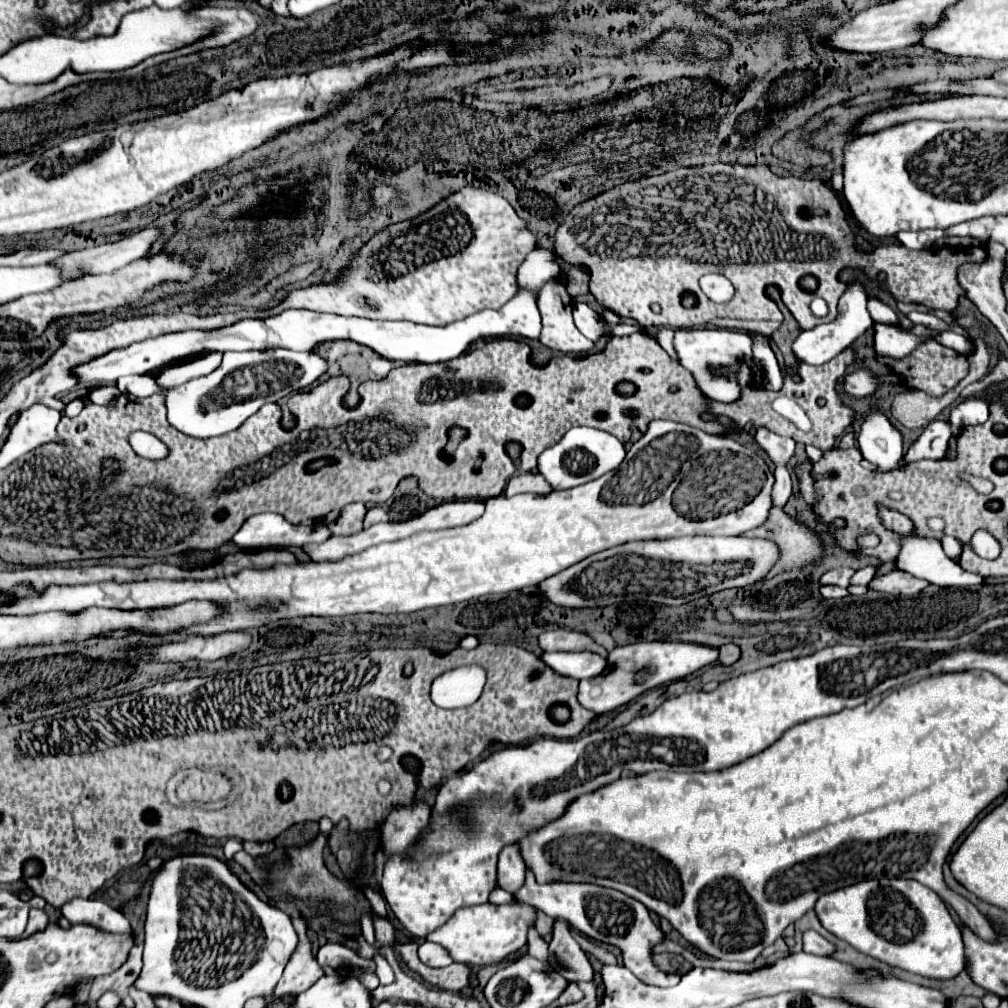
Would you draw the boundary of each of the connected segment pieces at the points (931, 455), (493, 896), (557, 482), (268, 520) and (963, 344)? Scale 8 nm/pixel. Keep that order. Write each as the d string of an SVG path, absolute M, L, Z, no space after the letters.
M931 421L923 433L917 437L913 447L905 453L905 463L919 459L945 459L947 445L951 439L951 425L947 421Z
M497 886L491 892L489 896L489 902L495 905L501 905L501 904L513 903L515 902L515 899L510 893Z
M573 427L563 435L563 439L557 445L545 449L539 455L537 471L545 477L545 481L555 491L561 491L561 489L571 489L571 487L589 483L605 475L607 471L617 469L623 459L625 459L623 443L611 433L601 429L591 429L591 427Z
M259 513L249 517L231 539L241 551L303 547L305 527L291 525L279 513Z
M943 331L943 333L937 337L937 341L939 341L941 345L951 347L951 349L961 351L961 353L967 353L967 351L969 351L969 341L967 341L965 337L957 335L957 333L951 333L951 331Z

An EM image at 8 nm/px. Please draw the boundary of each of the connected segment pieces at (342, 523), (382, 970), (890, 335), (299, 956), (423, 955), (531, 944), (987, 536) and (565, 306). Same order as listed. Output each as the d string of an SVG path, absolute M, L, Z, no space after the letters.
M349 503L343 507L335 523L327 523L331 535L353 535L363 529L363 517L367 509L363 503Z
M375 955L375 965L377 965L375 973L377 973L377 977L379 977L379 983L381 983L381 985L393 983L393 971L391 971L391 967L389 967L389 963L385 961L383 955Z
M875 323L875 353L887 357L905 357L923 339L893 325Z
M291 903L291 921L293 927L297 931L299 937L299 945L295 947L289 963L285 965L285 971L279 979L279 983L275 985L273 995L277 999L281 997L295 997L297 994L307 990L313 983L323 976L321 965L315 961L313 953L311 953L311 943L305 935L305 919L301 915L301 911Z
M423 941L419 945L419 959L433 968L441 968L453 963L453 959L446 949L441 949L439 943L433 941Z
M534 927L528 931L528 954L541 961L548 959L548 942L546 942Z
M979 529L979 531L973 533L969 545L971 545L971 549L973 549L979 557L983 557L983 559L997 559L999 553L1001 553L1001 545L999 545L997 539L995 539L989 531L985 531L985 529Z
M559 277L549 279L537 293L537 307L543 319L539 341L559 353L587 353L593 341L583 337L571 321L571 303Z

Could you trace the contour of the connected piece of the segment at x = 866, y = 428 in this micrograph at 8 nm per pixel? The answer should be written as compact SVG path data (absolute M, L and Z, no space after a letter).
M875 407L857 437L863 459L875 465L875 473L893 471L903 459L903 437L889 419Z

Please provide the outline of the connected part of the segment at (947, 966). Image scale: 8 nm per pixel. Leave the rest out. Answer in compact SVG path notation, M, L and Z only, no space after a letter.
M869 879L821 895L815 903L821 925L857 951L891 967L931 979L951 979L965 967L961 931L937 893L909 879Z

